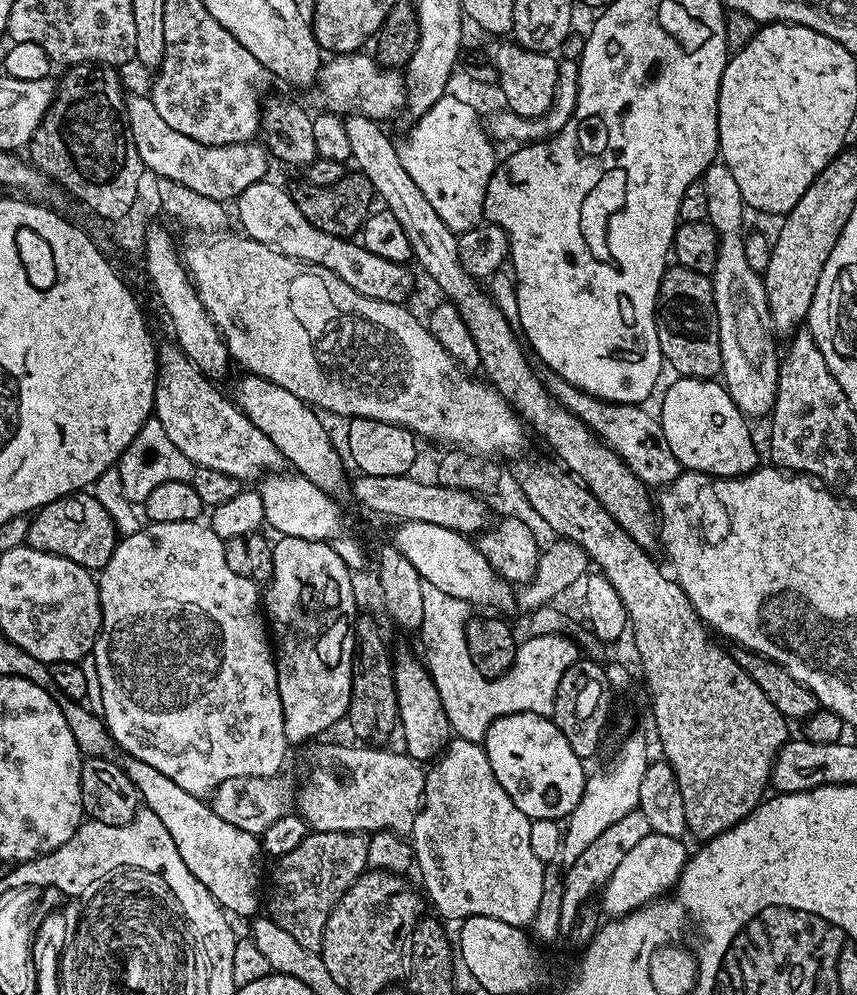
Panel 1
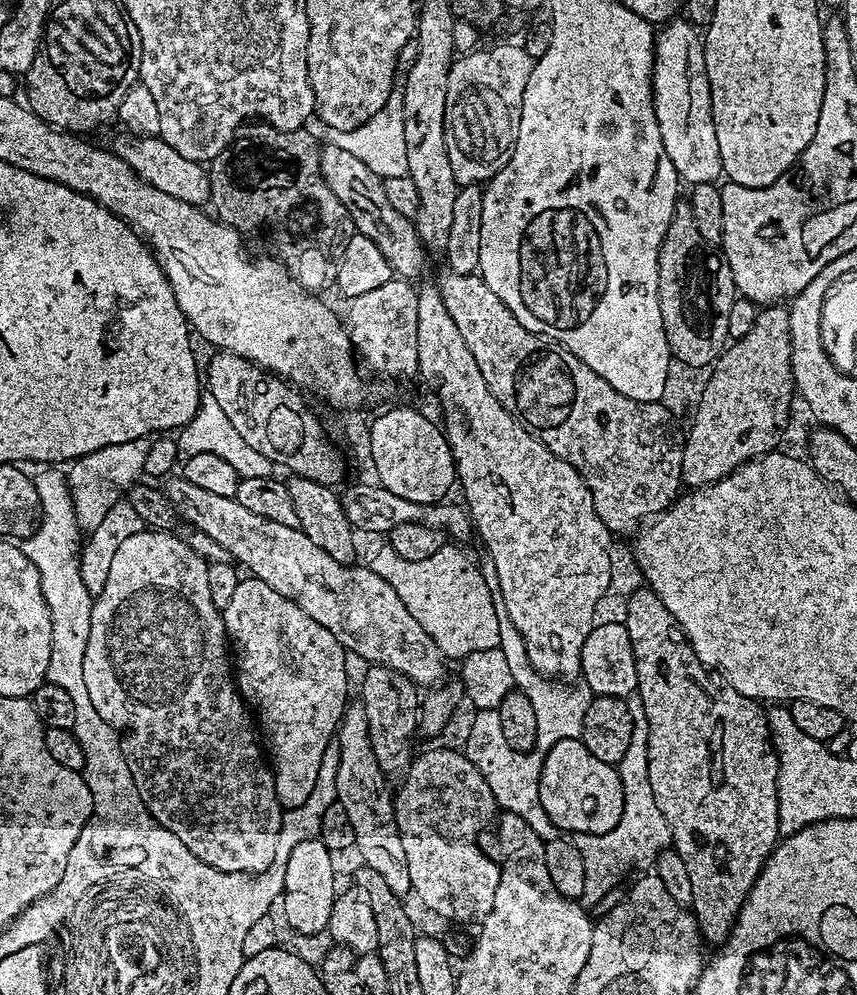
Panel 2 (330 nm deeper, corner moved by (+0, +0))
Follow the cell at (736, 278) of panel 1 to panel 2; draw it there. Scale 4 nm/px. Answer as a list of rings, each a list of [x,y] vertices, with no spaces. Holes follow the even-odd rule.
[[[673,18],[659,29],[655,41],[652,99],[666,154],[670,162],[674,162],[674,170],[685,185],[716,184],[721,179],[724,167],[718,154],[718,134],[714,126],[710,78],[706,74],[701,33],[687,19]]]

